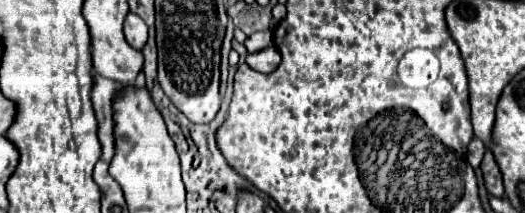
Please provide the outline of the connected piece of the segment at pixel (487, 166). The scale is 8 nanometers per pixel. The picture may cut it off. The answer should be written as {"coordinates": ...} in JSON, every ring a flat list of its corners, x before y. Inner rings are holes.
{"coordinates":[[491,151,485,153,483,161,481,161,481,171,483,171,483,179,485,179,485,187,491,195,495,197,503,197,503,181,501,181,501,171,491,155]]}

